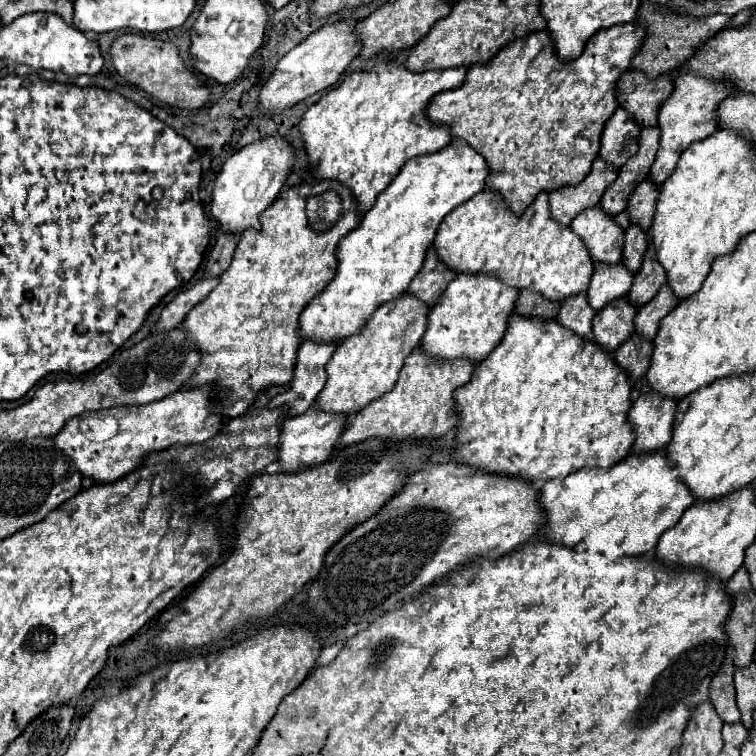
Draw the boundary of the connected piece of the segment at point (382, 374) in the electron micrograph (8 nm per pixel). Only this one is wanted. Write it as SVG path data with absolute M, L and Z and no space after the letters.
M408 293L378 307L368 319L368 327L364 327L362 333L344 339L328 361L328 381L316 399L318 409L350 417L374 399L388 393L398 379L404 359L420 345L428 323L428 311L428 305L420 303L420 299Z

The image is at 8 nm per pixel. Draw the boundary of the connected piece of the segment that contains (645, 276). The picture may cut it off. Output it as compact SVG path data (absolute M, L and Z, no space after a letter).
M650 245L644 255L642 269L634 275L634 283L628 293L630 303L636 307L642 307L644 303L648 303L656 295L656 291L666 283L666 273L656 259L656 251L652 251L652 249L654 247Z

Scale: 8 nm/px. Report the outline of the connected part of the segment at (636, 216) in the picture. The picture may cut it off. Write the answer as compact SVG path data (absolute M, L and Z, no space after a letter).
M642 181L636 191L632 193L632 199L628 199L628 217L630 223L638 225L644 233L650 229L652 225L652 215L656 209L656 197L658 197L658 185L654 185L652 181Z

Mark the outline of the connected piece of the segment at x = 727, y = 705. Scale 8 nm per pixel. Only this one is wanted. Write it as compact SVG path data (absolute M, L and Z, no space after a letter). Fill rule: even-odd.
M728 645L726 647L726 659L720 667L720 671L712 677L710 683L710 701L716 707L716 713L724 723L738 723L740 721L740 711L736 707L736 695L734 695L734 651Z

